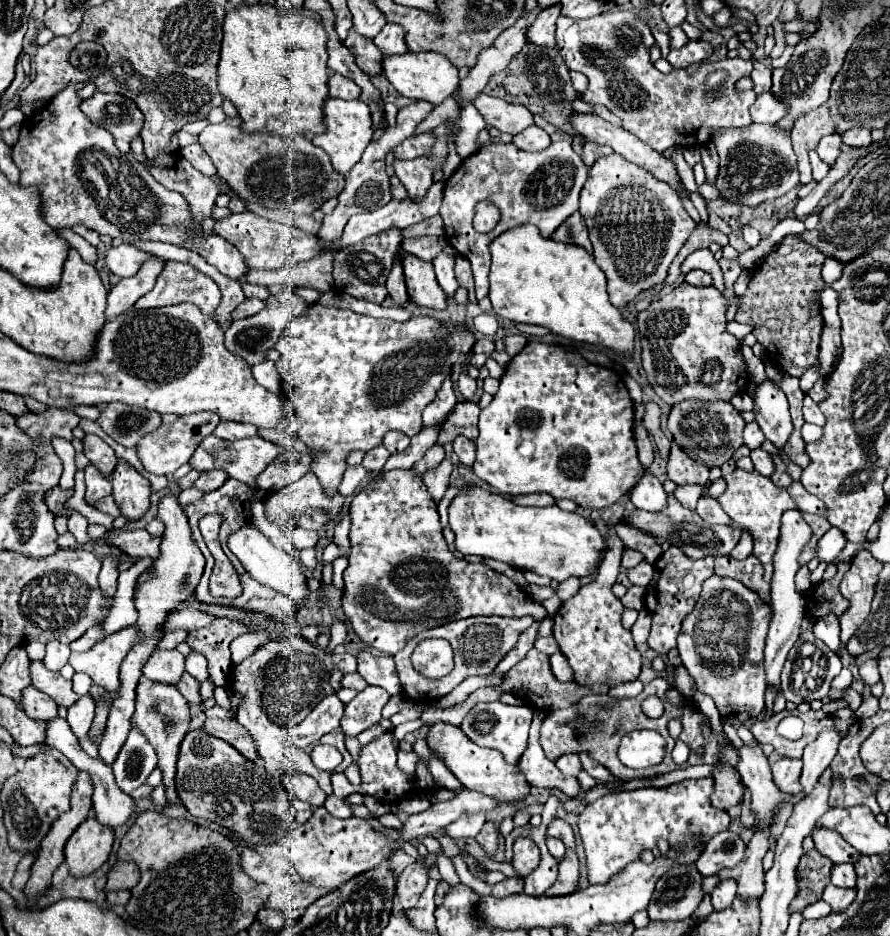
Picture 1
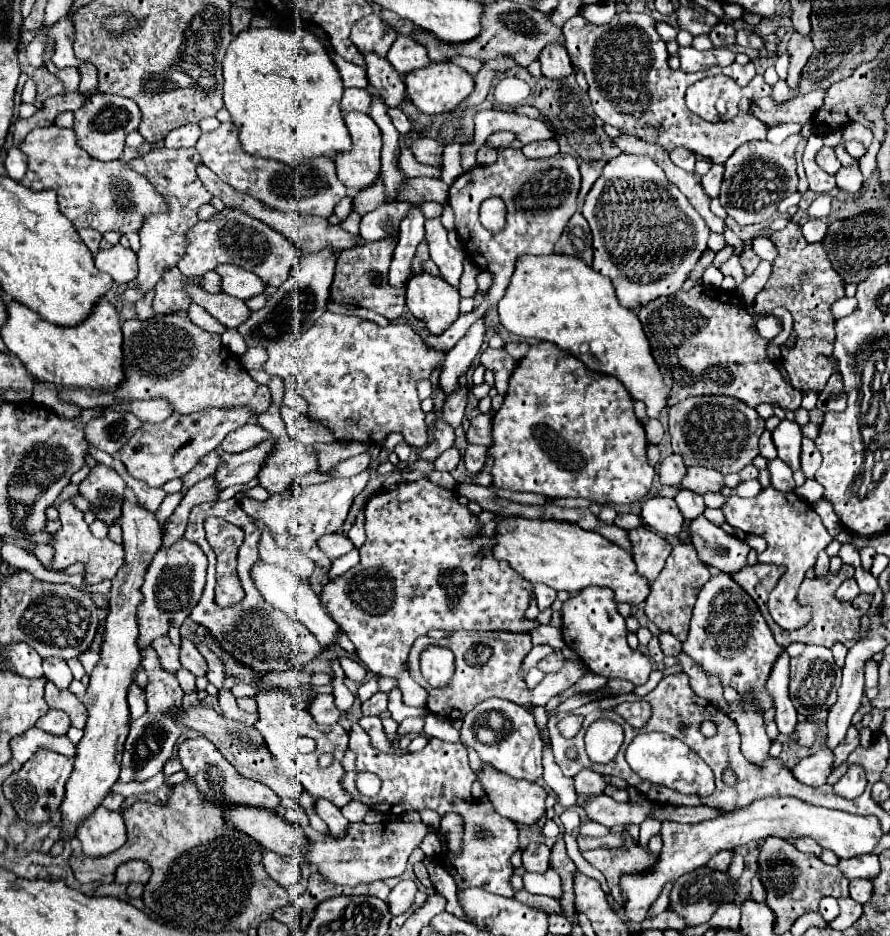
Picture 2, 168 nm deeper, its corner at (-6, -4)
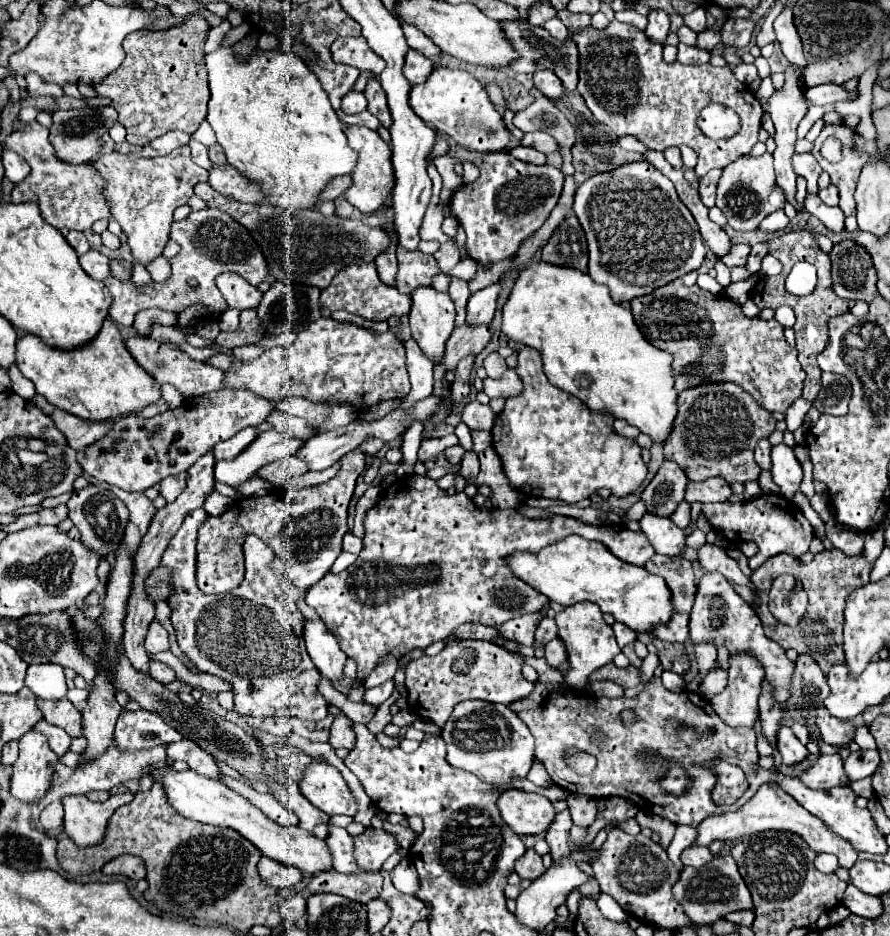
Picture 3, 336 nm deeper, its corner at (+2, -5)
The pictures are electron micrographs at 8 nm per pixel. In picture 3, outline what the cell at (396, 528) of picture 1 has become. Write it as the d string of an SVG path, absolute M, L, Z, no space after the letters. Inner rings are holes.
M409 476L387 488L389 494L379 504L367 510L363 526L363 550L355 564L341 574L325 574L313 588L307 590L307 604L319 614L327 630L339 638L341 650L357 662L357 678L365 680L371 670L387 658L401 658L413 648L427 648L431 642L443 640L465 622L479 622L483 626L497 626L525 612L535 612L547 606L549 598L537 590L527 590L527 584L511 574L505 566L505 556L511 550L539 552L541 548L569 536L579 534L587 540L605 544L617 558L643 566L657 552L647 536L629 530L623 524L591 526L567 516L549 516L531 520L515 510L479 510L467 494L447 494L427 476Z

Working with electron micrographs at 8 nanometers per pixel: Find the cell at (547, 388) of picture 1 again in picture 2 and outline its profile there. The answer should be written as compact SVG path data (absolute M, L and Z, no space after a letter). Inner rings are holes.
M539 341L531 345L529 353L519 361L517 369L513 371L509 379L509 391L505 395L505 403L499 409L499 413L493 417L493 445L487 449L489 455L495 457L493 463L493 487L495 489L509 489L509 491L525 491L525 493L539 493L547 499L555 497L589 497L597 505L629 505L633 501L643 499L653 483L653 467L647 463L647 439L645 429L637 421L633 413L633 399L631 395L617 383L617 379L609 379L607 375L593 375L587 371L585 365L581 365L577 359L569 357L567 353L553 347L549 341Z

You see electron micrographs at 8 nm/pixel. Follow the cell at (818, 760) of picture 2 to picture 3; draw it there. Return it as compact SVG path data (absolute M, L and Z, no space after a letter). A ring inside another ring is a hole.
M839 754L817 756L817 760L805 772L799 774L799 780L809 788L833 788L849 784Z

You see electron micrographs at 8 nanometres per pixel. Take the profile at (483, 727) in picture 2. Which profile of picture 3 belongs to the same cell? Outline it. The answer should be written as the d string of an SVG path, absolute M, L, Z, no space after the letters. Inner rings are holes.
M465 700L457 704L441 730L447 742L447 762L479 776L483 782L505 786L515 778L525 778L533 764L533 734L523 720L503 704Z

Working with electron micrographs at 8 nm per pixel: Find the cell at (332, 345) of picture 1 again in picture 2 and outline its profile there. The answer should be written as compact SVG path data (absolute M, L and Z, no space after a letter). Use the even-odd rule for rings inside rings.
M325 313L317 323L291 341L271 343L267 347L267 363L263 371L267 375L277 375L283 379L285 389L293 389L297 395L305 397L309 403L309 417L313 423L327 427L339 441L361 441L379 443L389 433L403 433L411 447L425 447L429 443L429 429L425 423L425 413L421 411L421 401L417 397L417 381L429 379L431 371L445 357L441 351L431 351L423 345L421 337L401 323L391 323L387 327L377 327L373 321L351 315Z

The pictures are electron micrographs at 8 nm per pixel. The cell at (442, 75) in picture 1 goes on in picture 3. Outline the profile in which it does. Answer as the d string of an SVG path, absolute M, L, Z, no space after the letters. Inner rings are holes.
M437 68L429 74L425 84L411 88L411 108L433 130L449 134L461 146L475 152L499 152L509 144L509 130L505 128L499 112L491 104L485 88L465 70Z

